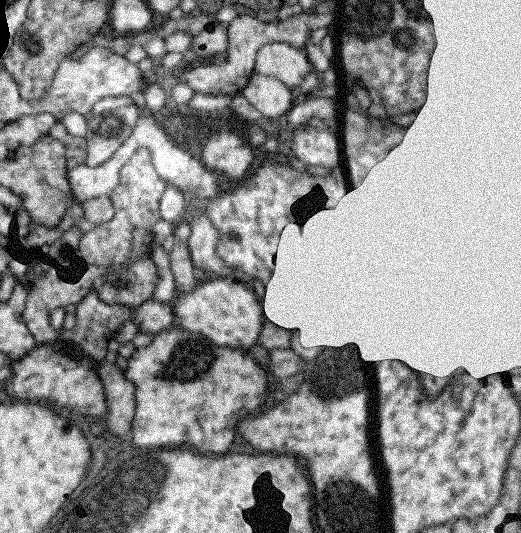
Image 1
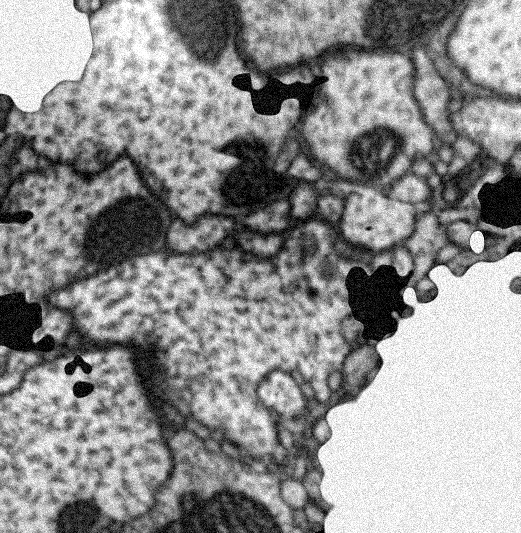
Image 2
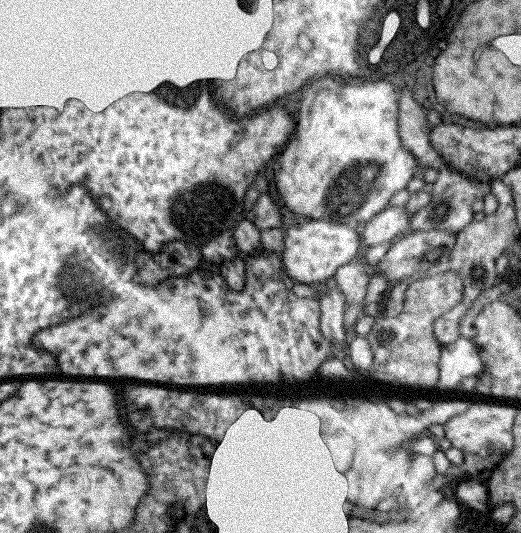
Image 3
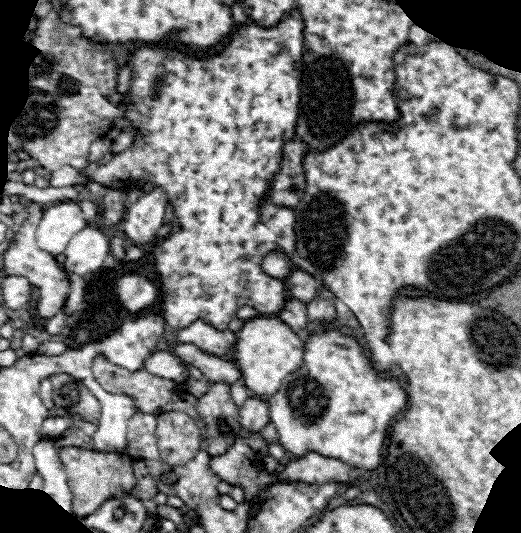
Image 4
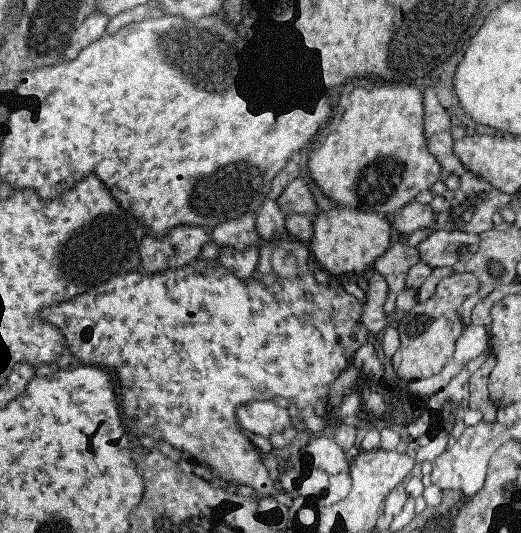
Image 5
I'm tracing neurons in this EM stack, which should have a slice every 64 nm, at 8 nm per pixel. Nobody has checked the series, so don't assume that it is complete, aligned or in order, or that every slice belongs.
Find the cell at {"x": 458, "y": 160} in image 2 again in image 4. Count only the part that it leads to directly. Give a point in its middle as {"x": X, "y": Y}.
{"x": 239, "y": 466}

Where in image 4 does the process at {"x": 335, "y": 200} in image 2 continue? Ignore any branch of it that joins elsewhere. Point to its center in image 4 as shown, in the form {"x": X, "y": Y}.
{"x": 292, "y": 313}

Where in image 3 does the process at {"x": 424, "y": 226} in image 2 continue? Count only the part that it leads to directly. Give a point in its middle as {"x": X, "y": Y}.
{"x": 352, "y": 277}

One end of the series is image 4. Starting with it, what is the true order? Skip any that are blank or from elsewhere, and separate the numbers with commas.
4, 1, 3, 5, 2

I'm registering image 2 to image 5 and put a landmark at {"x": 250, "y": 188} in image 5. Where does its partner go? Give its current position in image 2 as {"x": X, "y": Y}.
{"x": 276, "y": 179}

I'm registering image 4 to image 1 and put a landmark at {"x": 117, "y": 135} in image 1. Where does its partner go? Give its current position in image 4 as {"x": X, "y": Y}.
{"x": 77, "y": 392}

